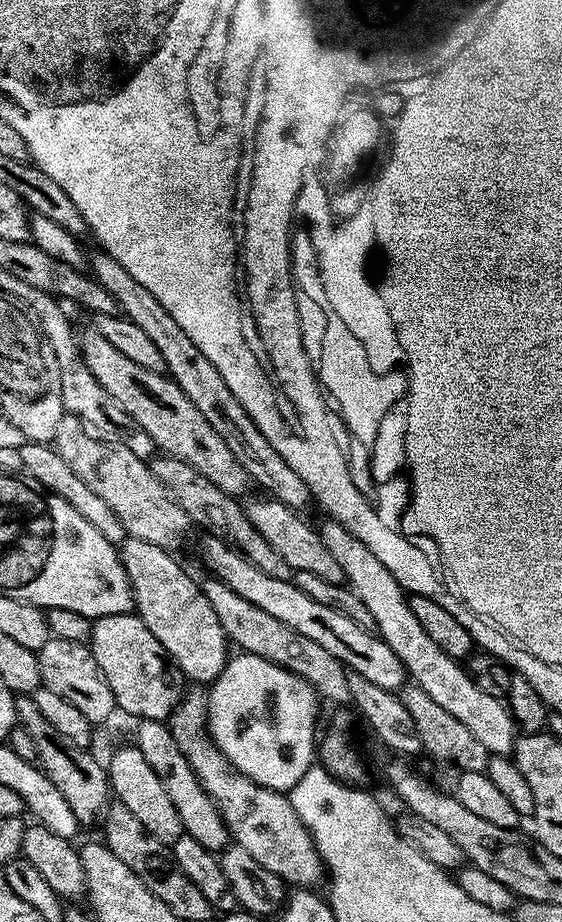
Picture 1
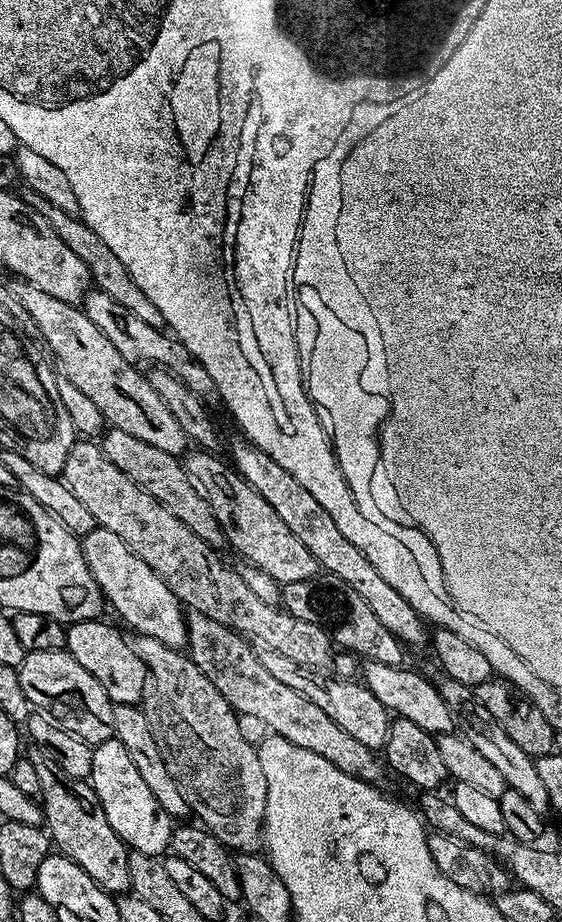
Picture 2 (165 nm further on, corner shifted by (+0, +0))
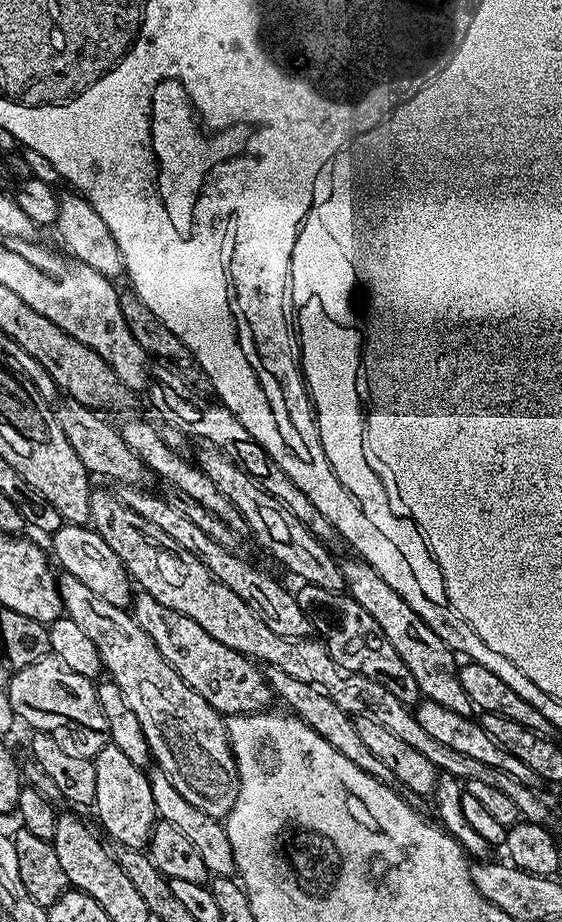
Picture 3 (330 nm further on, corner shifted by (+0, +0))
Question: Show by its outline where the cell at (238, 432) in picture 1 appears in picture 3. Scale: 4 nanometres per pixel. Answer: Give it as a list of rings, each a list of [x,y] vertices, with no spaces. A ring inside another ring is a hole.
[[[351,559],[340,560],[348,595],[354,598],[354,602],[358,602],[358,606],[362,606],[362,610],[366,610],[366,614],[370,614],[370,618],[374,618],[374,622],[378,622],[378,626],[382,626],[382,634],[386,634],[390,646],[398,650],[398,658],[402,658],[410,674],[414,674],[414,682],[418,682],[421,697],[438,702],[438,706],[446,706],[446,710],[454,710],[454,714],[472,716],[472,703],[470,698],[466,698],[466,690],[462,690],[457,653],[446,646],[446,642],[442,642],[442,638],[438,638],[438,634],[434,634],[434,630],[426,626],[426,622],[422,622],[422,618],[418,618],[410,606],[406,606],[398,590],[382,582],[382,574],[375,572],[365,560]]]

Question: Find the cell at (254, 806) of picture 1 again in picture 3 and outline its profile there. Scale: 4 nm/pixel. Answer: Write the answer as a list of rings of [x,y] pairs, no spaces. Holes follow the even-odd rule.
[[[69,572],[59,573],[58,587],[60,601],[64,603],[63,615],[78,622],[81,630],[86,630],[90,642],[94,642],[94,646],[98,648],[98,654],[104,663],[104,672],[116,683],[118,690],[122,690],[122,698],[126,698],[130,710],[138,714],[138,722],[142,722],[142,730],[152,751],[155,767],[167,774],[174,790],[178,790],[178,794],[182,794],[182,798],[186,798],[190,806],[198,806],[198,810],[217,818],[227,816],[240,793],[240,775],[236,769],[232,744],[228,741],[228,725],[225,717],[216,712],[214,706],[210,706],[210,702],[202,698],[202,694],[190,690],[190,686],[182,682],[182,678],[172,669],[170,662],[162,658],[150,634],[146,634],[142,626],[138,626],[131,611],[110,606],[106,598],[98,598],[98,594],[90,590],[90,586],[78,582],[78,578],[74,578],[74,574]]]

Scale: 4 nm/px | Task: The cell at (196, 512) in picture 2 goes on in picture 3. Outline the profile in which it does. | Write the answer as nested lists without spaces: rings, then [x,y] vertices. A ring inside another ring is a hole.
[[[72,396],[57,399],[54,411],[58,426],[62,426],[62,434],[66,434],[66,442],[70,442],[70,446],[74,446],[74,454],[78,454],[82,466],[86,466],[86,470],[93,477],[105,476],[106,479],[112,480],[111,482],[116,484],[148,486],[151,485],[150,482],[153,483],[153,474],[144,465],[142,458],[138,458],[138,454],[134,454],[134,450],[130,450],[130,446],[126,446],[126,442],[122,442],[117,427],[114,424],[107,424],[100,417],[99,411],[87,408]]]

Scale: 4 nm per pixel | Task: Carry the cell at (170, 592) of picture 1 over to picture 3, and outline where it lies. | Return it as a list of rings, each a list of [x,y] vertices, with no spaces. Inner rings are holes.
[[[64,522],[61,523],[59,530],[51,533],[50,540],[52,540],[51,555],[57,565],[61,564],[59,567],[63,571],[74,574],[78,582],[90,586],[90,590],[94,590],[98,598],[106,598],[110,606],[127,609],[131,605],[134,599],[134,591],[132,592],[134,581],[124,569],[124,563],[120,561],[118,554],[114,554],[110,546],[106,546],[106,542],[97,534],[95,528]]]

